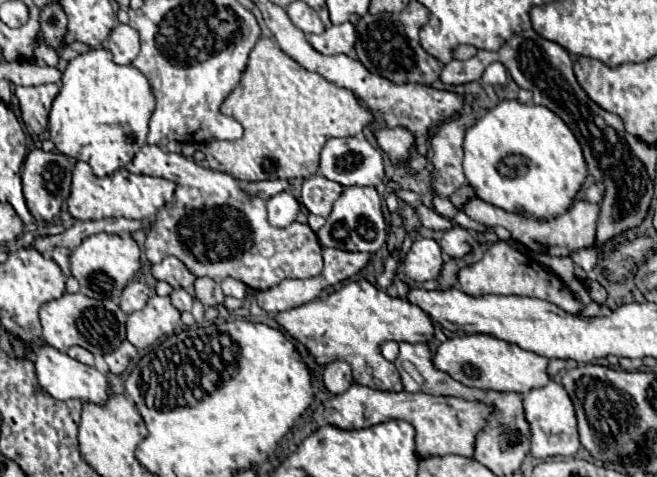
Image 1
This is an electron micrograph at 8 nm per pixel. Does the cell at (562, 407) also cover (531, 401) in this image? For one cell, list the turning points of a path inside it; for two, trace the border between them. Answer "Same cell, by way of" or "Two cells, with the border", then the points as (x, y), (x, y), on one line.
Same cell, by way of (546, 410)

